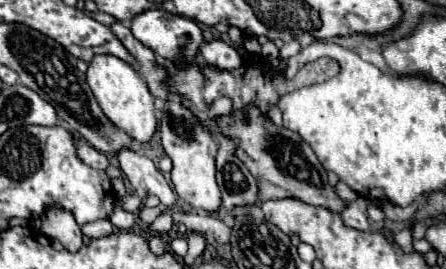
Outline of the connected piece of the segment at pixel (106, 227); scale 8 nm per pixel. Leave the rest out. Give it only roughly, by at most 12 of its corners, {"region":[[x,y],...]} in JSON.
{"region":[[109,218],[81,226],[83,234],[105,236],[115,228]]}

